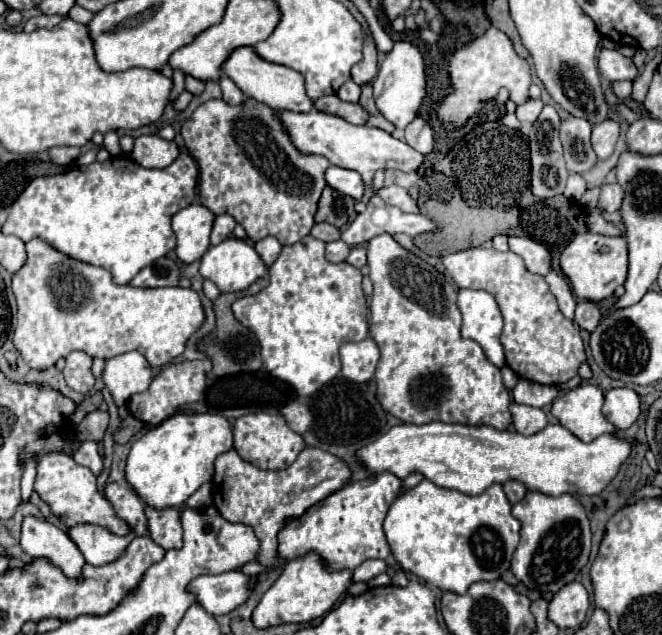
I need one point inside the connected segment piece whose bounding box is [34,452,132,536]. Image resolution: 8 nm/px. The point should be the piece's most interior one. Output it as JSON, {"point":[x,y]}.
{"point":[70,489]}

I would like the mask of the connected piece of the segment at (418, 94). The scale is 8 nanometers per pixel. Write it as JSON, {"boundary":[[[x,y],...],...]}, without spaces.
{"boundary":[[[406,40],[394,42],[394,48],[386,54],[384,62],[380,64],[380,72],[378,72],[372,88],[374,88],[376,108],[396,128],[406,128],[418,116],[418,110],[426,96],[426,64],[424,64],[422,52]]]}

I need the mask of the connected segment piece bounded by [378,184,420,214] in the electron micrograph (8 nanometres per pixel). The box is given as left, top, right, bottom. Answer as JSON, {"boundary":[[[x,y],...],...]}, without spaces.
{"boundary":[[[398,184],[392,186],[384,186],[382,190],[378,190],[378,194],[392,206],[398,206],[404,212],[412,212],[412,214],[420,214],[418,202],[414,196],[410,196],[410,192]]]}

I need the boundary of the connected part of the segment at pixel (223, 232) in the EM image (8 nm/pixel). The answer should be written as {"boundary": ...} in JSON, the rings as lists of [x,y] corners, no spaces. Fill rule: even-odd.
{"boundary":[[[222,214],[222,216],[216,216],[214,220],[214,228],[212,228],[212,244],[220,244],[222,240],[230,238],[232,236],[232,230],[236,228],[236,220],[228,214]]]}

